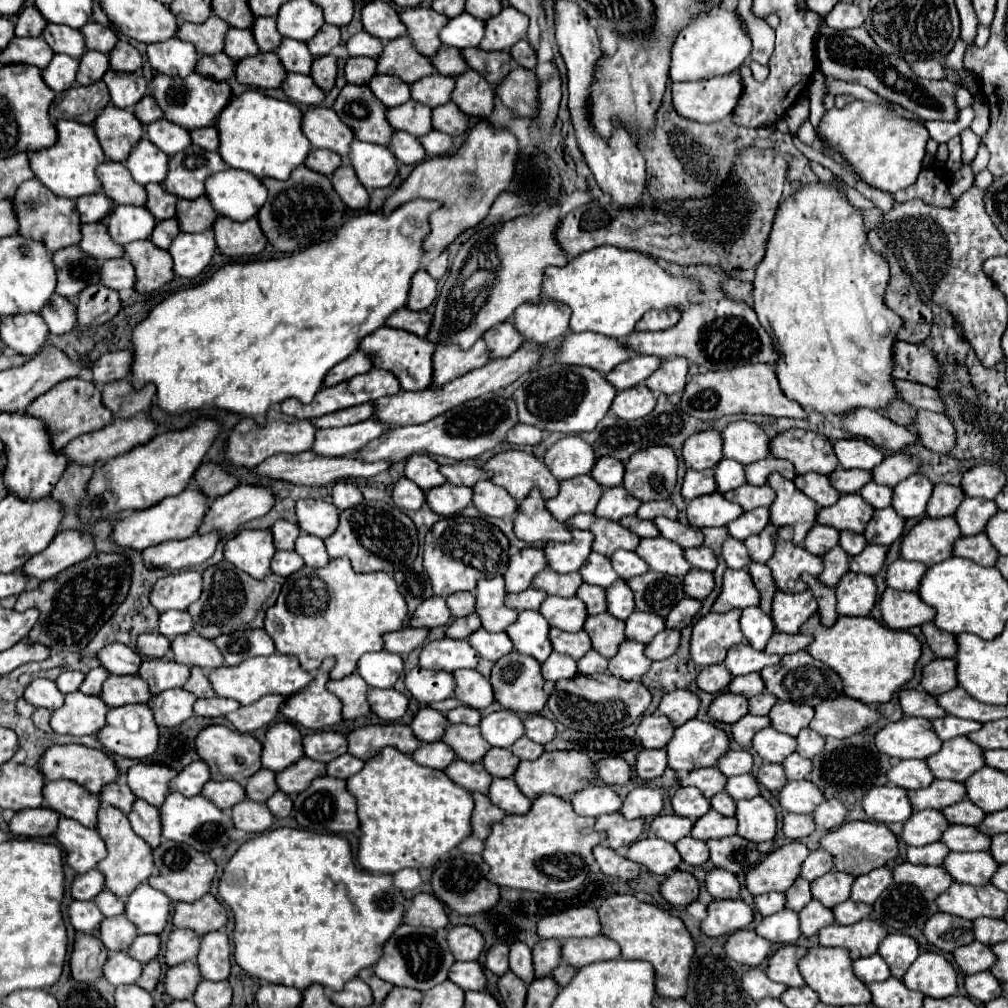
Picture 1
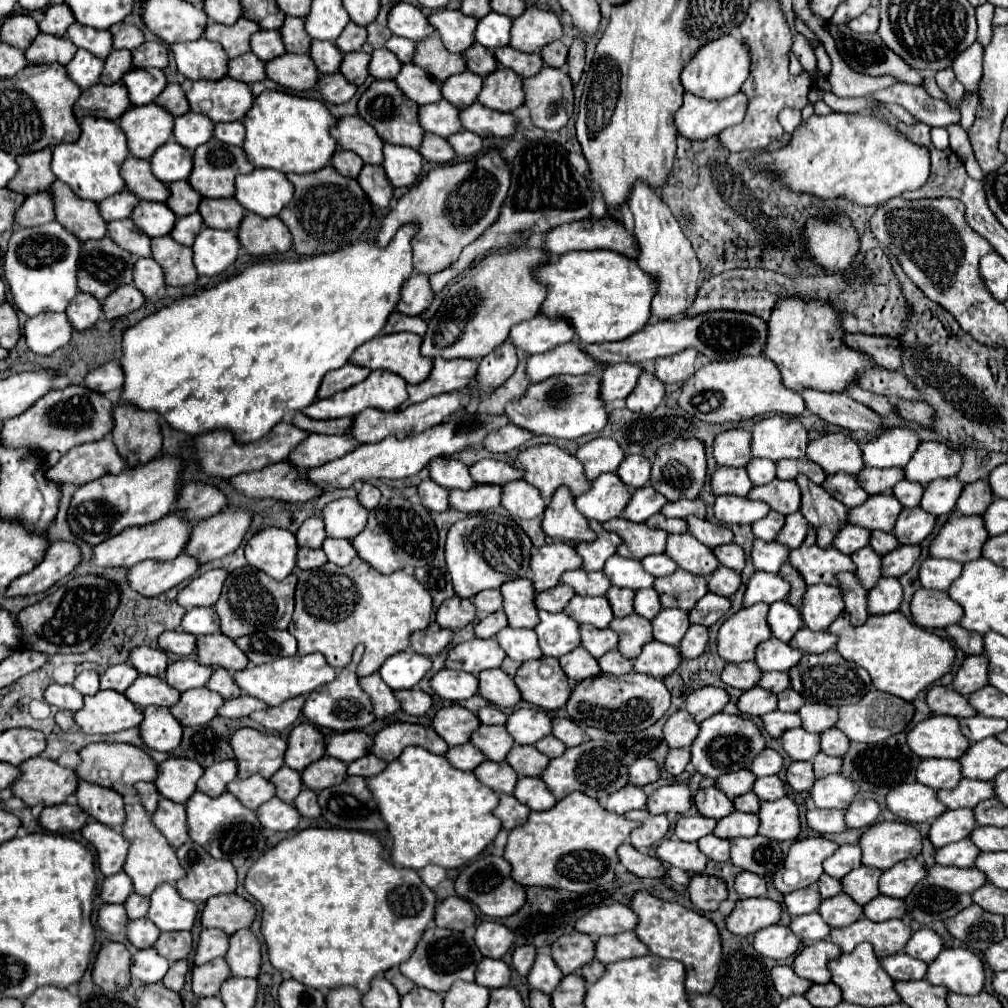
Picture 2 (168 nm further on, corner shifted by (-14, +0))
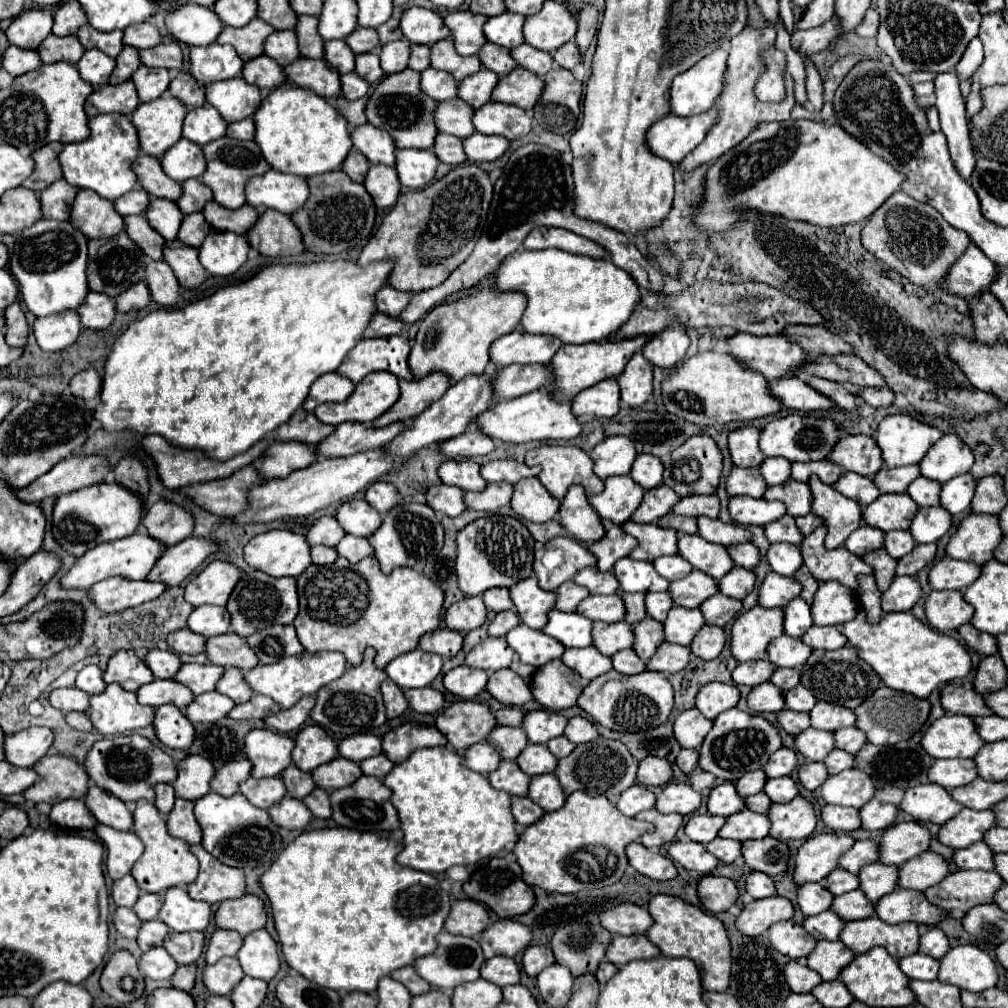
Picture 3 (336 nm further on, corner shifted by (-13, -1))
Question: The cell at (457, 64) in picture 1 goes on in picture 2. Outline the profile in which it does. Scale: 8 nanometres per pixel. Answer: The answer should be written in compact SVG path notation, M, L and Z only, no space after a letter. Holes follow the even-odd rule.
M477 42L465 52L465 62L467 62L467 68L469 70L485 70L472 71L483 77L497 70L497 66L499 66L497 60L495 60L495 52L493 50L487 50L485 46L481 46Z

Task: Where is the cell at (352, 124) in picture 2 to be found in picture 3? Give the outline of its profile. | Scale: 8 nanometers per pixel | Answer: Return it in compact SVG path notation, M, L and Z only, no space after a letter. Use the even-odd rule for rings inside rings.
M364 123L350 133L354 147L374 165L394 165L394 141L386 131Z

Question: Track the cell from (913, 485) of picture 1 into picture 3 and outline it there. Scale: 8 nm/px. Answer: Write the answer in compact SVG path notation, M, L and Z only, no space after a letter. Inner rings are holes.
M970 473L950 479L948 483L942 485L940 507L950 511L952 515L966 511L970 507L972 497L974 497L974 487L976 487L976 481L972 479Z

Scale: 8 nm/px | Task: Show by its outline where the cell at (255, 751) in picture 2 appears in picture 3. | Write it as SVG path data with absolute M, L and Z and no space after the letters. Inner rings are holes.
M254 729L246 735L244 745L246 745L244 747L246 757L252 763L252 777L276 777L276 775L280 775L280 771L284 771L288 765L292 765L290 753L294 749L294 741L286 735L274 733L270 729Z

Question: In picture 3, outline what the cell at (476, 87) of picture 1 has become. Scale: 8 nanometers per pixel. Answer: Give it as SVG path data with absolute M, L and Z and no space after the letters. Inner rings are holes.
M514 67L514 71L498 81L500 83L492 91L492 99L500 103L512 103L522 109L532 109L544 89L544 79L522 67Z

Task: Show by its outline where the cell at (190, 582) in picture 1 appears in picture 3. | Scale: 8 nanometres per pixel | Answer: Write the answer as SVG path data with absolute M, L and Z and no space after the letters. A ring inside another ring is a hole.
M212 561L200 575L196 575L188 585L184 599L194 607L202 605L200 601L210 601L210 605L226 605L234 585L238 583L240 571L232 563Z

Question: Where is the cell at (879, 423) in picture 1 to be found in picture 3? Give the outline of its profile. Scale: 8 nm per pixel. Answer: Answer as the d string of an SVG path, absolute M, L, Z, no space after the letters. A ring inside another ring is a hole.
M798 377L778 379L778 381L770 383L770 391L772 391L772 395L780 397L784 407L788 407L788 409L796 409L802 413L840 411L838 405L830 397L818 393L816 389L812 389L808 383L804 383Z

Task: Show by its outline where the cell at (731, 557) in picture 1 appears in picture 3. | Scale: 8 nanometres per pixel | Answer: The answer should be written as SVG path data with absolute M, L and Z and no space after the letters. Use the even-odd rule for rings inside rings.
M772 543L766 553L766 561L772 571L778 575L792 577L794 571L802 565L802 555L796 545L790 543Z

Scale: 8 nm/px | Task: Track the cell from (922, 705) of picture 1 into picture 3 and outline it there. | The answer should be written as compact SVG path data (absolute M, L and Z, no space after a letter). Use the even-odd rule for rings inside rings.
M948 683L940 693L940 703L946 713L958 713L968 717L992 715L992 711L984 703L984 697L978 695L974 689L964 689L962 685Z

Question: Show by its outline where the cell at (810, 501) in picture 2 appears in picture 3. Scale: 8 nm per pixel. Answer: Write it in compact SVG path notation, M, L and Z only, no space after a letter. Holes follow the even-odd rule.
M816 475L808 479L808 487L812 493L812 513L828 527L824 545L828 549L836 549L860 525L860 505L834 491L832 485L824 485Z

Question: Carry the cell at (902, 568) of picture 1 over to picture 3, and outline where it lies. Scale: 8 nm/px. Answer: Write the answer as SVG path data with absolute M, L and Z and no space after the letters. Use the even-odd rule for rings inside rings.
M944 557L942 561L938 561L932 567L932 571L928 575L928 583L930 583L932 589L956 589L956 591L962 591L974 579L978 579L978 573L980 573L980 565L976 565L976 563Z

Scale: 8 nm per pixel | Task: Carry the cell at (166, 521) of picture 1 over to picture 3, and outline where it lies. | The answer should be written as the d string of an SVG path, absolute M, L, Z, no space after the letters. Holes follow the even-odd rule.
M134 533L130 537L102 543L90 551L86 551L80 559L76 559L74 567L62 577L62 585L64 587L92 587L94 583L104 581L108 577L116 577L116 575L122 575L128 579L146 579L146 575L152 571L158 557L162 557L162 551L166 551L166 547L162 547L162 543L158 543L156 539L150 539L150 535L142 535L142 533Z

